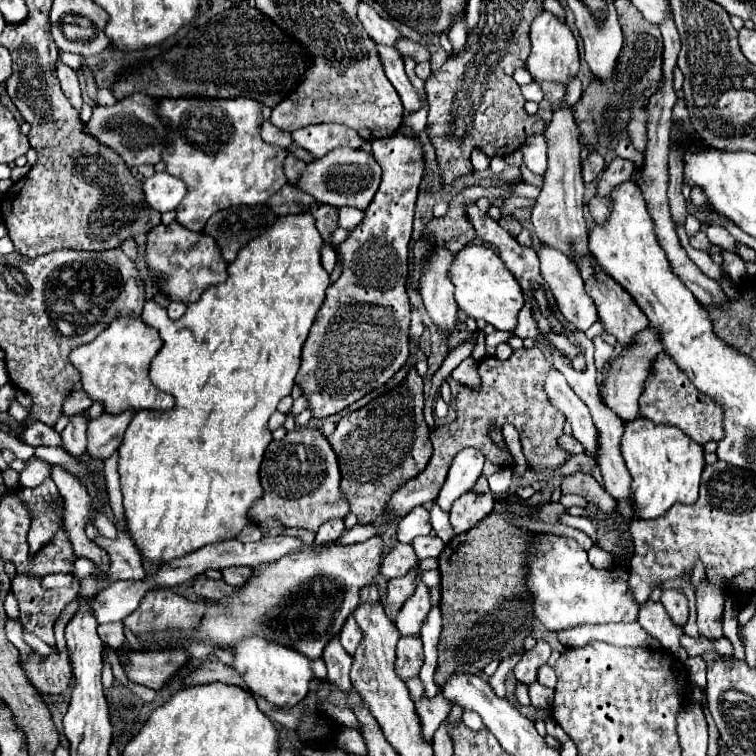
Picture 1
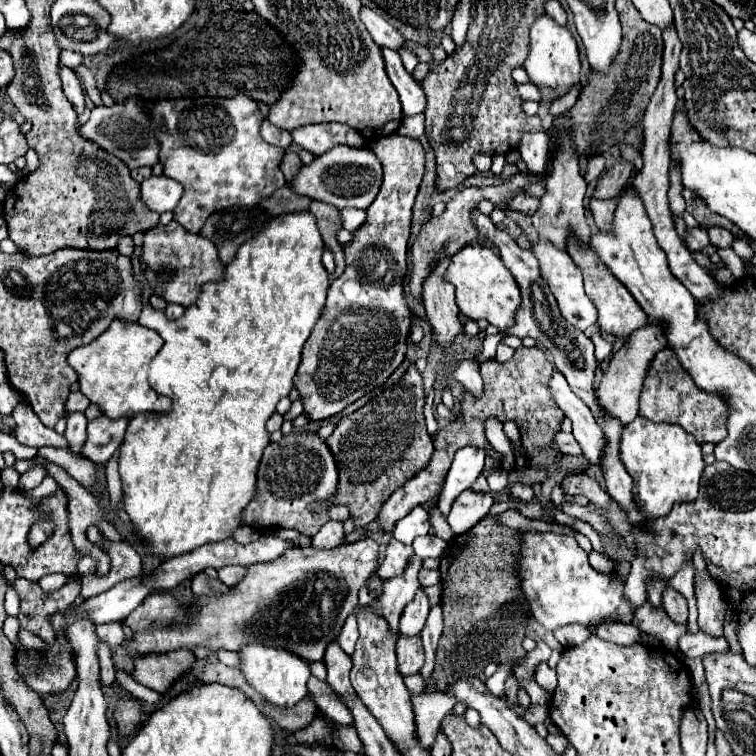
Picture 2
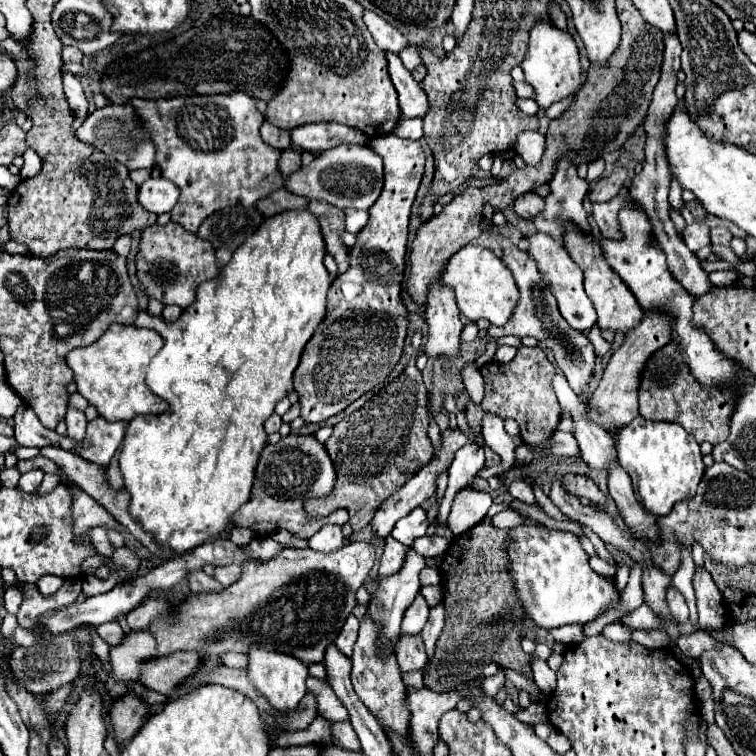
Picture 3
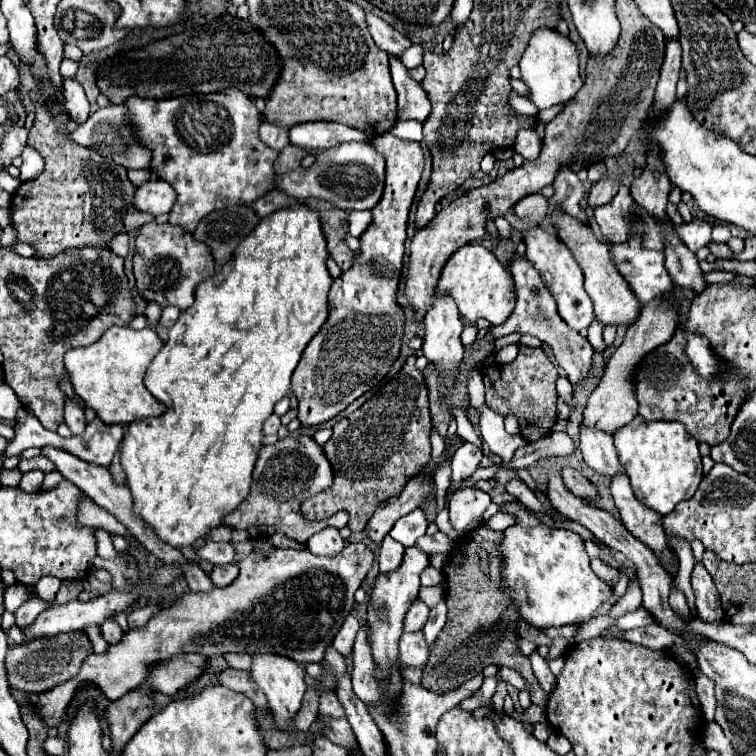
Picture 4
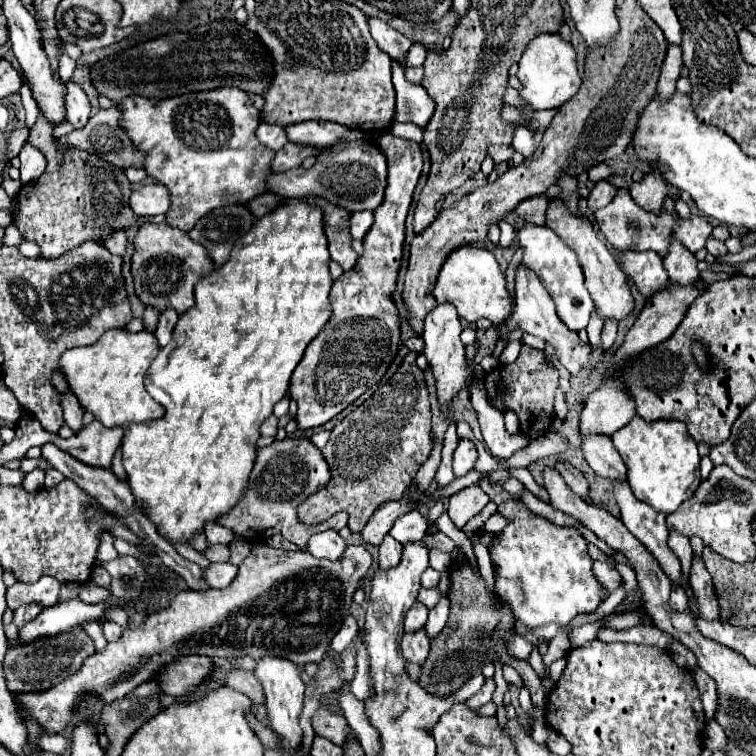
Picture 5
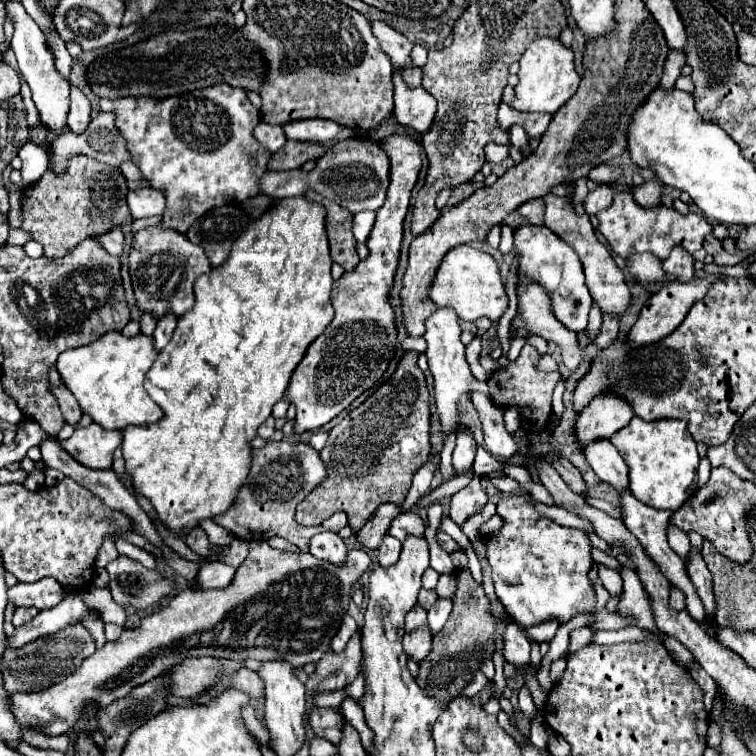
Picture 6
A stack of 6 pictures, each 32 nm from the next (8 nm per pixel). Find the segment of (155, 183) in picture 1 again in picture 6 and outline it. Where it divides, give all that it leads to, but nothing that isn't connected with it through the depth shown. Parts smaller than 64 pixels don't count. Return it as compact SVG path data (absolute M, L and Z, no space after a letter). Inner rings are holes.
M140 186L126 194L126 204L130 210L130 216L136 218L148 218L158 216L166 208L166 198L160 192L154 192L152 188Z

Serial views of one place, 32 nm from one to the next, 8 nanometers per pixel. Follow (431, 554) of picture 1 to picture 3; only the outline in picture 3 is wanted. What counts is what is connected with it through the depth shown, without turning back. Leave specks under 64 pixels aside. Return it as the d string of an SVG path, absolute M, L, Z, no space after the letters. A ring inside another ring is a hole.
M432 534L432 536L420 536L412 548L416 548L416 552L420 552L426 558L436 558L440 554L444 554L450 546L450 538L444 538L440 534Z

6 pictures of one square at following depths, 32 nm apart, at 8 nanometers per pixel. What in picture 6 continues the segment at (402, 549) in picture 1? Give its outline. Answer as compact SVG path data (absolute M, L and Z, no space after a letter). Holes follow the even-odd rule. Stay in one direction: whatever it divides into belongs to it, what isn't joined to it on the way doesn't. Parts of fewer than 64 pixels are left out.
M386 534L384 540L382 540L382 544L380 544L380 548L378 548L378 560L380 560L380 564L382 566L394 564L398 560L398 556L400 556L400 550L402 550L400 546L402 544L394 536Z

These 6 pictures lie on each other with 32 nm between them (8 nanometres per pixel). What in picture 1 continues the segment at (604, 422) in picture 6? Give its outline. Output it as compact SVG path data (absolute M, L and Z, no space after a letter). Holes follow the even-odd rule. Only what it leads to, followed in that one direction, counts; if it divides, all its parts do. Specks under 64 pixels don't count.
M646 328L634 336L634 342L628 348L624 348L616 356L616 360L612 360L608 374L600 384L600 398L614 414L618 414L622 422L632 422L638 416L638 398L642 394L650 364L660 350L662 350L662 340L658 338L658 332L654 328Z

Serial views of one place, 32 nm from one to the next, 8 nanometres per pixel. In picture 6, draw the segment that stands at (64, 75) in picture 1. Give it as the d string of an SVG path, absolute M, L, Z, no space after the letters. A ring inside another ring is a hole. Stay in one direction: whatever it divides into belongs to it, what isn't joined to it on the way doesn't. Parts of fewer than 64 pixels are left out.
M72 86L70 92L70 114L68 114L68 128L74 134L82 134L90 124L90 102L88 98Z

